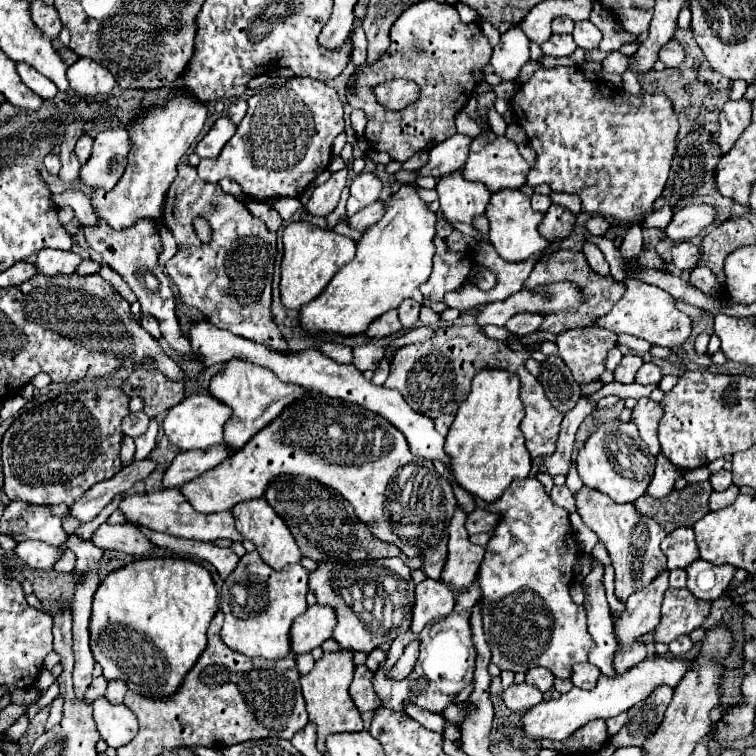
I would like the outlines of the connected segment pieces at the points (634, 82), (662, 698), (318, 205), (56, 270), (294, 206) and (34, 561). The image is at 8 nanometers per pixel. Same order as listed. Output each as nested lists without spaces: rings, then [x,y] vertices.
[[[629,70],[623,74],[623,90],[629,94],[635,94],[635,96],[643,96],[643,88],[641,88],[637,76]]]
[[[659,686],[655,692],[651,692],[651,696],[647,696],[647,700],[643,700],[643,704],[635,704],[635,708],[627,712],[627,724],[611,738],[611,744],[615,748],[641,746],[659,728],[663,714],[671,702],[671,696],[671,688]]]
[[[343,168],[343,170],[335,172],[325,184],[317,186],[313,190],[311,200],[305,204],[305,212],[311,214],[311,216],[327,218],[339,202],[339,194],[345,188],[345,180],[347,180],[347,170]]]
[[[43,248],[37,254],[37,262],[35,266],[39,268],[39,274],[73,274],[77,270],[77,266],[81,264],[81,256],[77,252],[59,252],[59,250],[51,250],[51,248]]]
[[[279,198],[273,208],[275,208],[275,210],[279,212],[279,216],[287,222],[299,208],[303,208],[303,202],[301,202],[299,198]]]
[[[21,542],[21,544],[17,544],[17,548],[15,548],[15,554],[17,554],[25,564],[29,564],[31,568],[41,568],[41,570],[53,568],[53,564],[55,564],[57,558],[61,556],[61,552],[63,552],[63,550],[51,548],[51,546],[45,544],[45,542]]]

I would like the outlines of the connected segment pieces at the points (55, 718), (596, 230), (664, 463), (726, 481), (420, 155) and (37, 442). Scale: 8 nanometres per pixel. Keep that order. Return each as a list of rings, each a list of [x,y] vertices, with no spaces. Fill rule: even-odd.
[[[57,696],[57,698],[53,700],[53,704],[51,704],[51,714],[49,714],[49,720],[47,720],[45,728],[57,726],[57,724],[61,722],[61,718],[63,718],[63,698]]]
[[[601,216],[589,218],[585,226],[587,226],[587,230],[589,230],[591,236],[605,236],[605,232],[609,230],[609,222],[605,218],[601,218]]]
[[[663,454],[656,456],[655,476],[647,488],[649,496],[663,498],[673,490],[675,480],[681,476],[681,470],[675,468]]]
[[[721,470],[721,472],[713,474],[709,482],[711,482],[713,490],[717,490],[717,492],[721,492],[721,490],[727,490],[727,488],[731,486],[731,472],[727,472],[727,470]]]
[[[425,148],[423,152],[415,152],[415,156],[411,160],[407,160],[402,164],[404,170],[415,171],[421,168],[425,164],[425,160],[428,160],[429,148]]]
[[[119,388],[63,394],[19,414],[3,436],[5,494],[29,504],[75,504],[97,482],[121,470],[121,420],[129,414],[129,396]]]

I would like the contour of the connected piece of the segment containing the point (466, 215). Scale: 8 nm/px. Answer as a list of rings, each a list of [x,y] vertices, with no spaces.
[[[461,172],[447,174],[439,178],[439,184],[435,188],[439,192],[441,210],[447,218],[447,222],[463,222],[473,224],[477,216],[483,216],[487,210],[487,204],[491,200],[491,192],[479,182],[467,182],[461,178]]]

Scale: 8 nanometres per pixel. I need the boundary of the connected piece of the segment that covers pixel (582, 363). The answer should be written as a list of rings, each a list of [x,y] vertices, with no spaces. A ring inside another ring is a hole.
[[[573,328],[557,334],[555,344],[575,380],[591,384],[605,372],[607,352],[617,344],[617,334],[603,328]]]

